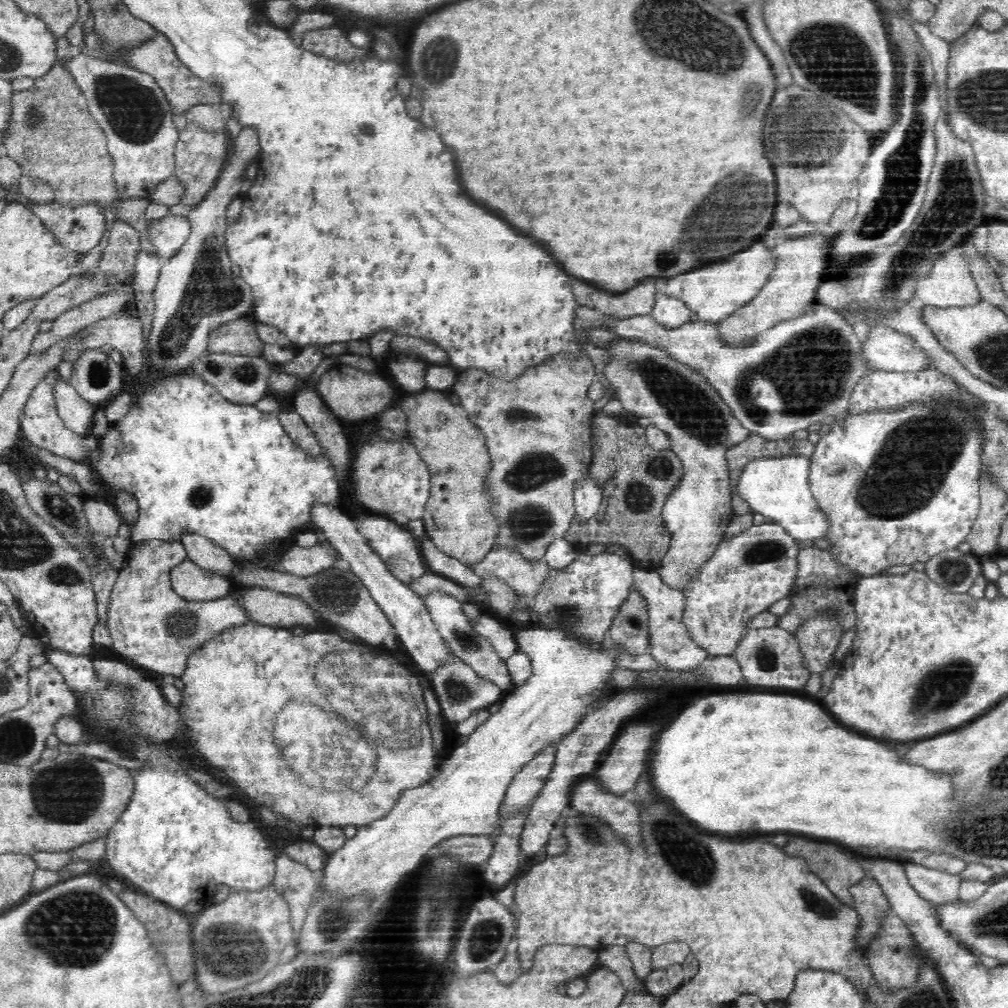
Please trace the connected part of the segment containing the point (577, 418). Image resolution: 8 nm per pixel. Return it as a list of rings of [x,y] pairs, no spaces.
[[[557,351],[556,354],[550,355],[544,362],[537,364],[535,367],[529,367],[528,370],[524,370],[524,374],[518,375],[515,379],[496,378],[482,368],[463,369],[456,377],[452,387],[454,393],[458,395],[459,404],[468,411],[468,418],[472,421],[472,424],[476,425],[484,433],[485,445],[488,447],[489,470],[488,474],[485,475],[484,493],[492,501],[488,511],[492,513],[494,521],[498,523],[497,533],[494,536],[494,549],[510,549],[510,551],[516,551],[524,560],[536,562],[544,558],[548,546],[554,540],[564,539],[567,536],[568,529],[571,528],[576,518],[576,508],[573,500],[575,489],[577,488],[578,482],[589,477],[590,462],[592,462],[592,448],[589,444],[592,438],[591,426],[594,417],[595,402],[587,394],[588,388],[590,388],[590,385],[595,380],[594,365],[583,351],[578,351],[575,357],[574,355],[570,357],[570,353]]]

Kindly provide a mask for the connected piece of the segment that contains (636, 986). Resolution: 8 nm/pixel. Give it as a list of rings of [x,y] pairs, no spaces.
[[[606,946],[598,949],[598,960],[619,976],[623,982],[623,987],[629,995],[646,995],[647,988],[645,984],[636,979],[636,974],[629,961],[628,953],[625,952],[625,946]]]

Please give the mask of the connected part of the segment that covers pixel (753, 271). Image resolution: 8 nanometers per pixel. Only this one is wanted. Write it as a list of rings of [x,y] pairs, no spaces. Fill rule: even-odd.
[[[756,242],[752,250],[743,250],[742,254],[734,254],[727,261],[718,262],[716,266],[704,266],[702,270],[687,271],[668,279],[661,294],[684,301],[701,321],[719,323],[748,304],[760,292],[774,270],[774,265],[775,258],[771,250],[764,246],[764,242]]]

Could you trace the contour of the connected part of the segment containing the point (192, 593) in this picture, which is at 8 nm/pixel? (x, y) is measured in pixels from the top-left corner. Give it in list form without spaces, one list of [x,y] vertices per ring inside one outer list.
[[[190,560],[175,566],[170,575],[173,589],[188,601],[215,601],[230,594],[230,579],[208,572]]]

